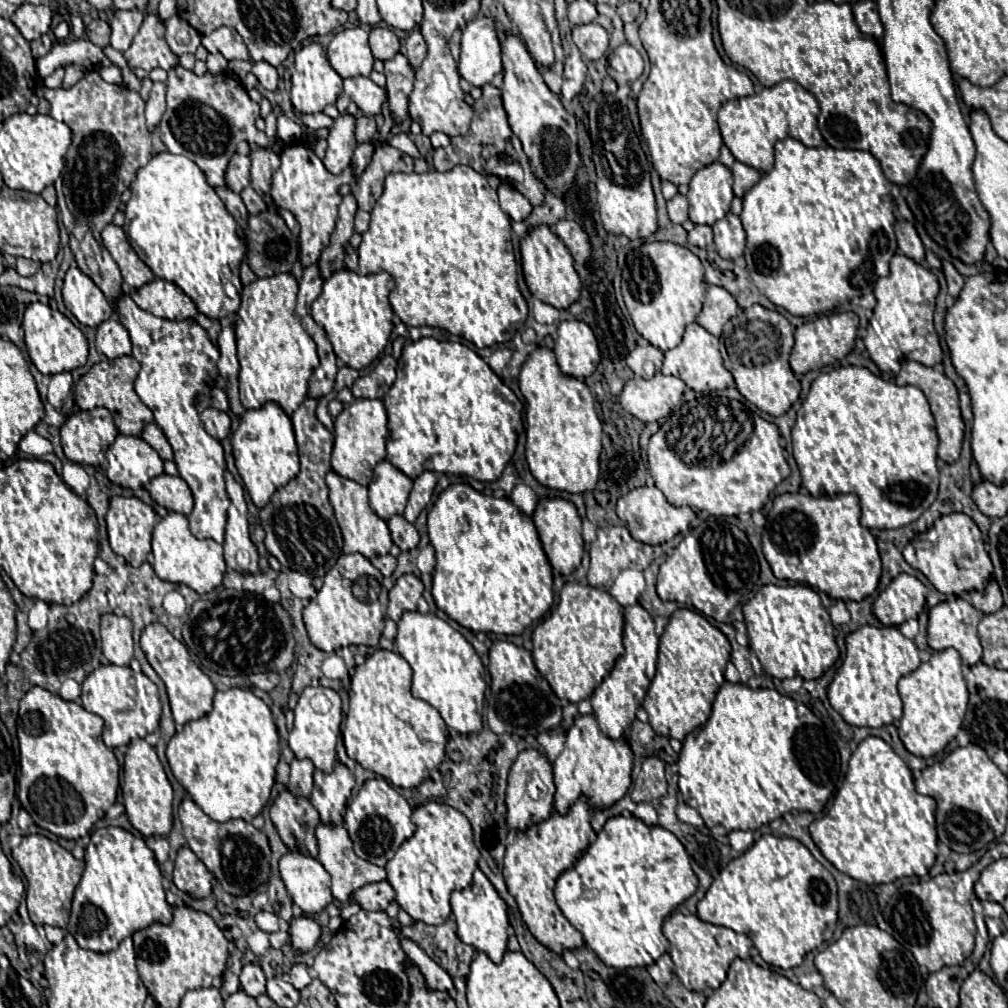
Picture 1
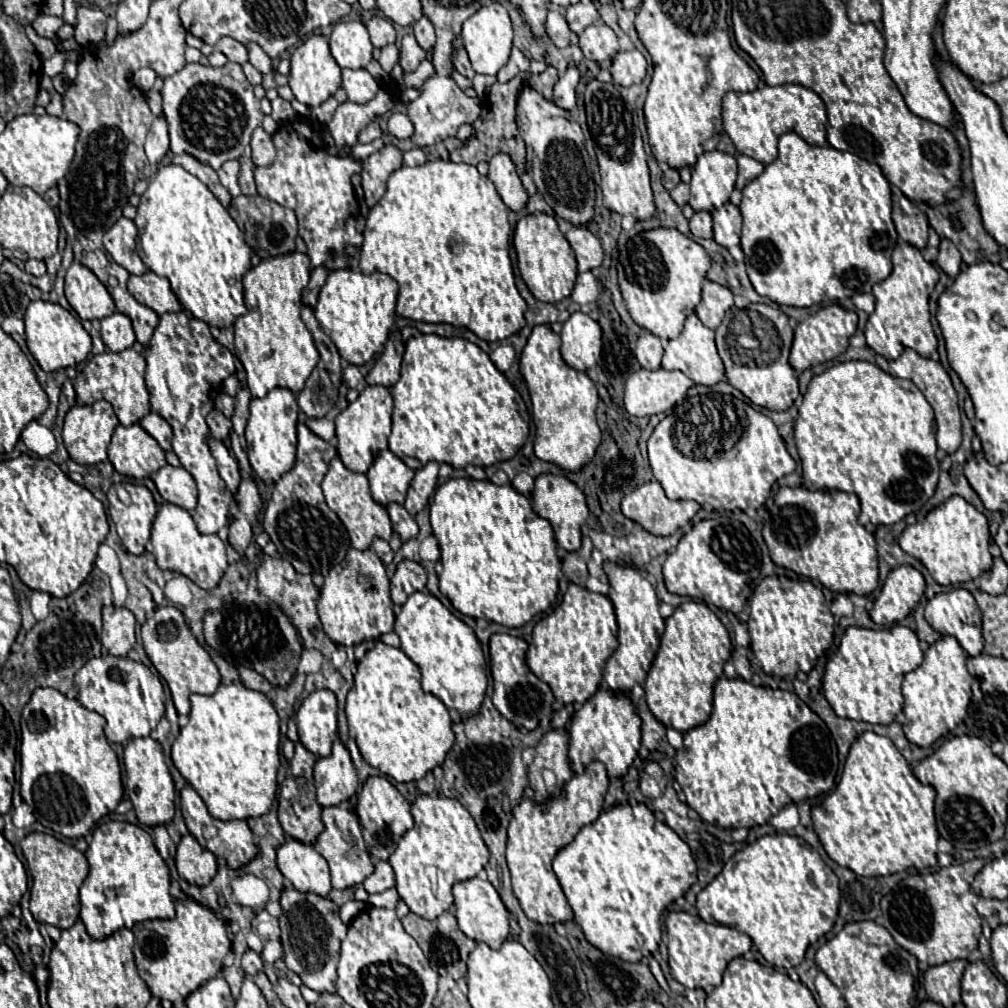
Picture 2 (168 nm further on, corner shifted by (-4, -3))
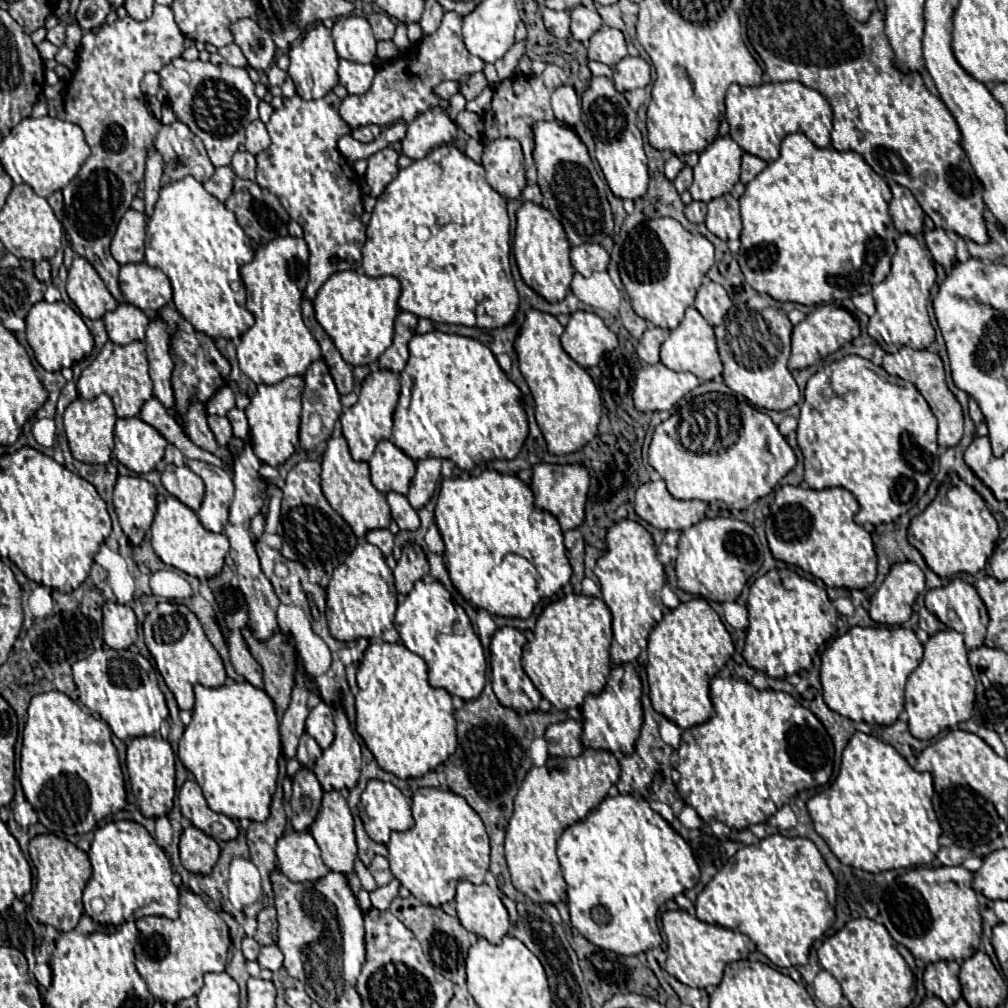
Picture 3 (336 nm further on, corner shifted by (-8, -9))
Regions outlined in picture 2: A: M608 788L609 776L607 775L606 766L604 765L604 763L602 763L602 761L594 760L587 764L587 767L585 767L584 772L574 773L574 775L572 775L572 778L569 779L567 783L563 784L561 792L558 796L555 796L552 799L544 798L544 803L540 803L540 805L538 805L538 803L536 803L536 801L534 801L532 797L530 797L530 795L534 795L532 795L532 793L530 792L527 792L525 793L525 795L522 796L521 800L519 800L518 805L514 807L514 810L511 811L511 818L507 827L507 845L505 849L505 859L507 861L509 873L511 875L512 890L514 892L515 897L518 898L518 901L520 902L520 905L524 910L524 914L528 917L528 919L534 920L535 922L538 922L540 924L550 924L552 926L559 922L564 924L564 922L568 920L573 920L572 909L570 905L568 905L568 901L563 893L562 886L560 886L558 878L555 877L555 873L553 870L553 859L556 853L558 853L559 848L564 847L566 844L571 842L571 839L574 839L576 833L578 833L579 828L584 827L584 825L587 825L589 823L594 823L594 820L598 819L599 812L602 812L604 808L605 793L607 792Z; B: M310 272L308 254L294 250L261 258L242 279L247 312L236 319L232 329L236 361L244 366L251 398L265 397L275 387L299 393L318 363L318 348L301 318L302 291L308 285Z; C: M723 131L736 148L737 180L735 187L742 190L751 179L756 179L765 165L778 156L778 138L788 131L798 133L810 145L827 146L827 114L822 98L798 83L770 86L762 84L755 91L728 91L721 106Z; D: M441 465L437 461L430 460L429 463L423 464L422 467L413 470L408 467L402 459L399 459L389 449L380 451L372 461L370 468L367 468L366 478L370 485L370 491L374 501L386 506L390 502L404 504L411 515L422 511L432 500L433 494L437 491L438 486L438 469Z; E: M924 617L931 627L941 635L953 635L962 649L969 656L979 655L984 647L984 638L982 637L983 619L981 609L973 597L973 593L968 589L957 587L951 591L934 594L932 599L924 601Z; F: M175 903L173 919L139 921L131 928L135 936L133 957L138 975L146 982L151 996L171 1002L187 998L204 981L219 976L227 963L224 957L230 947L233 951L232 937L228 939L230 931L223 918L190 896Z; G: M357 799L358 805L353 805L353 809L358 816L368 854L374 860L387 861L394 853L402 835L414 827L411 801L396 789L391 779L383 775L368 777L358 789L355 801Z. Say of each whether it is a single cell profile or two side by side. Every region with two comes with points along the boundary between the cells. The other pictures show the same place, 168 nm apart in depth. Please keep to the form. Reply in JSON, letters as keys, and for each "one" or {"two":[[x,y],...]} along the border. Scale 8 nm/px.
{"A":"one","B":"one","C":{"two":[[737,154],[741,153],[756,158],[764,166]]},"D":{"two":[[415,470],[405,498],[402,501],[403,503]]},"E":"one","F":"one","G":"one"}

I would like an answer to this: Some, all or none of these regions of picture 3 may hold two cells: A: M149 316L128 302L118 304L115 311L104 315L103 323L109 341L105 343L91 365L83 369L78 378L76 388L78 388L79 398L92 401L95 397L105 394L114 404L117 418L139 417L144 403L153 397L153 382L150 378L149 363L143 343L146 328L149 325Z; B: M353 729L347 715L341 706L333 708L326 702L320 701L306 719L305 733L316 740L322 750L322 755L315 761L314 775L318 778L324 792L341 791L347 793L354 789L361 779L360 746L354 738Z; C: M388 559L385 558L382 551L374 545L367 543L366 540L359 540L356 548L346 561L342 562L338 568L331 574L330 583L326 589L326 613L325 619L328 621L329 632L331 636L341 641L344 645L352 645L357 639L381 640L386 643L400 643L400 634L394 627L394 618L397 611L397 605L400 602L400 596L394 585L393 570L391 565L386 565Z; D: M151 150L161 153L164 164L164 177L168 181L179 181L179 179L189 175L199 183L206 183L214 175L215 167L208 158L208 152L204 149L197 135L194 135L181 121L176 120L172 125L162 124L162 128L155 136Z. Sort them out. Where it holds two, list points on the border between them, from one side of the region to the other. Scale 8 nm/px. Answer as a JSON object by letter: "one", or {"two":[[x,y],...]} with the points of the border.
{"A":{"two":[[109,341],[116,344],[127,344],[134,340],[142,341]]},"B":{"two":[[335,708],[333,718],[334,737],[332,742],[323,750]]},"C":"one","D":"one"}

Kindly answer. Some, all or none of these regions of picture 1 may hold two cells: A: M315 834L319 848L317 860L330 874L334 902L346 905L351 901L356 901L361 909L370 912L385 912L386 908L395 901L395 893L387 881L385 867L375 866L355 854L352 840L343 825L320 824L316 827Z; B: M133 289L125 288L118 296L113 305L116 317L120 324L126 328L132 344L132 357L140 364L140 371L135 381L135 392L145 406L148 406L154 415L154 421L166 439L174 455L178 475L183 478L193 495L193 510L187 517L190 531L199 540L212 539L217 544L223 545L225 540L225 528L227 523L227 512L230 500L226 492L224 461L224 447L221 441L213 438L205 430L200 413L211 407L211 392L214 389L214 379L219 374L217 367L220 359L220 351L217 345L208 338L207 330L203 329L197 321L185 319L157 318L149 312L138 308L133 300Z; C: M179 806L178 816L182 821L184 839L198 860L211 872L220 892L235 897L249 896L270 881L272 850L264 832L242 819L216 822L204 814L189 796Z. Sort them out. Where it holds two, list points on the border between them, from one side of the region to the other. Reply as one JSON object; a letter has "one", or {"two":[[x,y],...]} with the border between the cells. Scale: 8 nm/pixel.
{"A":{"two":[[386,880],[382,879],[360,887],[353,894],[353,900]]},"B":"one","C":"one"}

